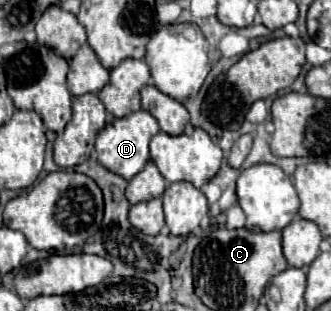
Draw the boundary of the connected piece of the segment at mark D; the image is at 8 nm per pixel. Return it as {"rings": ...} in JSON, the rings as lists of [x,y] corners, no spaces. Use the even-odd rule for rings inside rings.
{"rings":[[[143,109],[131,115],[125,115],[121,119],[113,119],[111,123],[107,123],[107,127],[103,127],[103,131],[99,133],[99,139],[95,141],[99,163],[111,173],[117,173],[125,179],[135,177],[149,161],[149,141],[157,133],[159,133],[157,119],[149,111],[143,111]]]}

